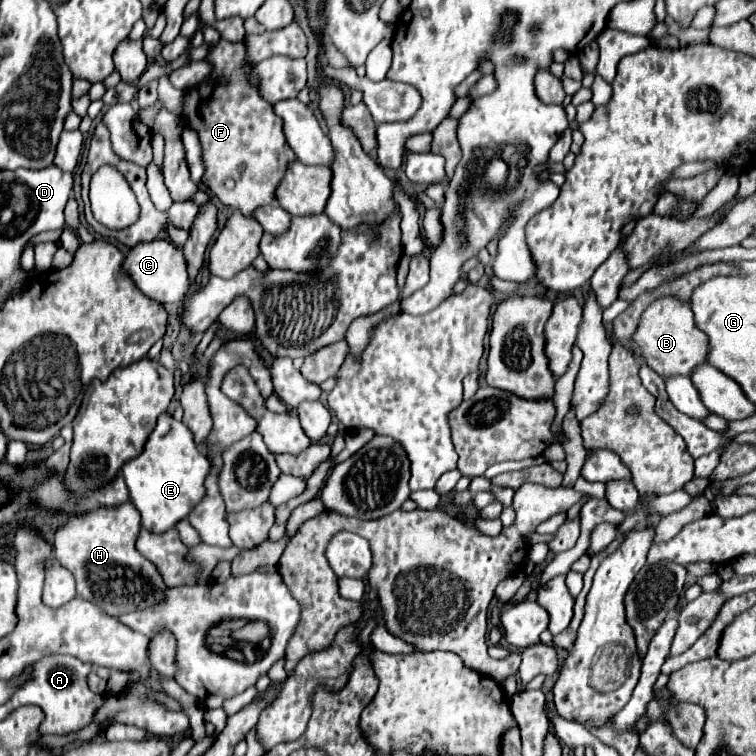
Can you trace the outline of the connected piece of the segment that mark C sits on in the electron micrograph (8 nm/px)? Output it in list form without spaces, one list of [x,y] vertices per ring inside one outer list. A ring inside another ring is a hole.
[[[154,239],[154,241],[144,241],[136,243],[128,255],[122,261],[122,269],[128,273],[128,277],[134,281],[134,285],[148,295],[150,299],[162,303],[162,305],[172,305],[178,303],[186,291],[188,291],[188,273],[186,273],[186,261],[182,257],[182,247],[176,247],[168,239]]]

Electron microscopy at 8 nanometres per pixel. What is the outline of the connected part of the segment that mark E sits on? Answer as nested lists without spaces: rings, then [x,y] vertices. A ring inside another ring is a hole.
[[[162,413],[144,445],[142,455],[122,465],[130,501],[142,515],[142,527],[152,533],[162,533],[172,529],[176,521],[188,517],[188,513],[204,497],[204,479],[208,469],[210,463],[204,455],[200,455],[190,429],[182,421],[172,419],[172,415]]]

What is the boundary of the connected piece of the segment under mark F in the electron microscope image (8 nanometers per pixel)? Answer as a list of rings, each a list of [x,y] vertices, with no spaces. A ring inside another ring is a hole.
[[[220,39],[206,61],[212,65],[212,71],[204,81],[184,93],[182,117],[184,123],[200,137],[204,161],[202,183],[224,205],[240,209],[244,215],[252,215],[256,207],[274,201],[274,189],[288,163],[296,157],[284,139],[282,119],[274,115],[272,105],[264,101],[260,89],[250,81],[254,65],[246,61],[246,43]],[[186,97],[202,97],[200,105],[194,109],[196,117],[190,117]]]

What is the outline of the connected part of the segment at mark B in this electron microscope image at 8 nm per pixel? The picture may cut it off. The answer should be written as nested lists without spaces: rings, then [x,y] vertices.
[[[658,297],[652,301],[638,321],[638,329],[630,337],[630,343],[640,349],[648,367],[652,367],[658,375],[690,375],[692,369],[706,361],[708,353],[708,339],[706,335],[694,325],[694,315],[688,303],[676,297]]]

